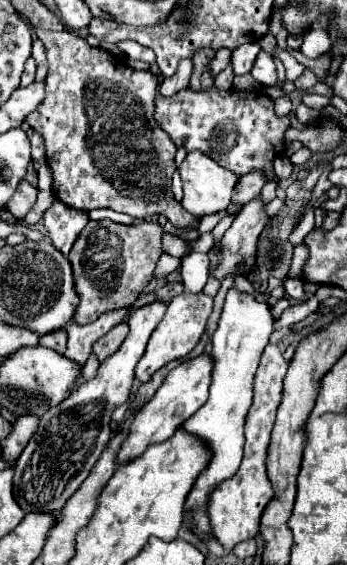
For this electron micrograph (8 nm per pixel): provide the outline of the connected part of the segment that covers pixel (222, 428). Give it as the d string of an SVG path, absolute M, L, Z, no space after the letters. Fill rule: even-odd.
M233 287L227 293L225 307L219 319L219 327L213 333L213 353L211 353L213 355L213 373L211 373L209 399L195 415L191 415L191 419L187 419L187 423L183 423L183 429L187 433L201 437L213 453L207 469L203 469L193 489L189 491L185 499L185 509L183 509L183 513L189 515L191 533L201 541L213 539L209 517L207 517L207 503L209 503L213 489L219 483L223 483L225 479L233 477L241 465L243 443L245 443L243 425L245 425L249 407L253 403L253 375L257 371L259 357L269 341L271 331L273 331L273 319L271 319L269 305L255 301L251 295L239 293Z

